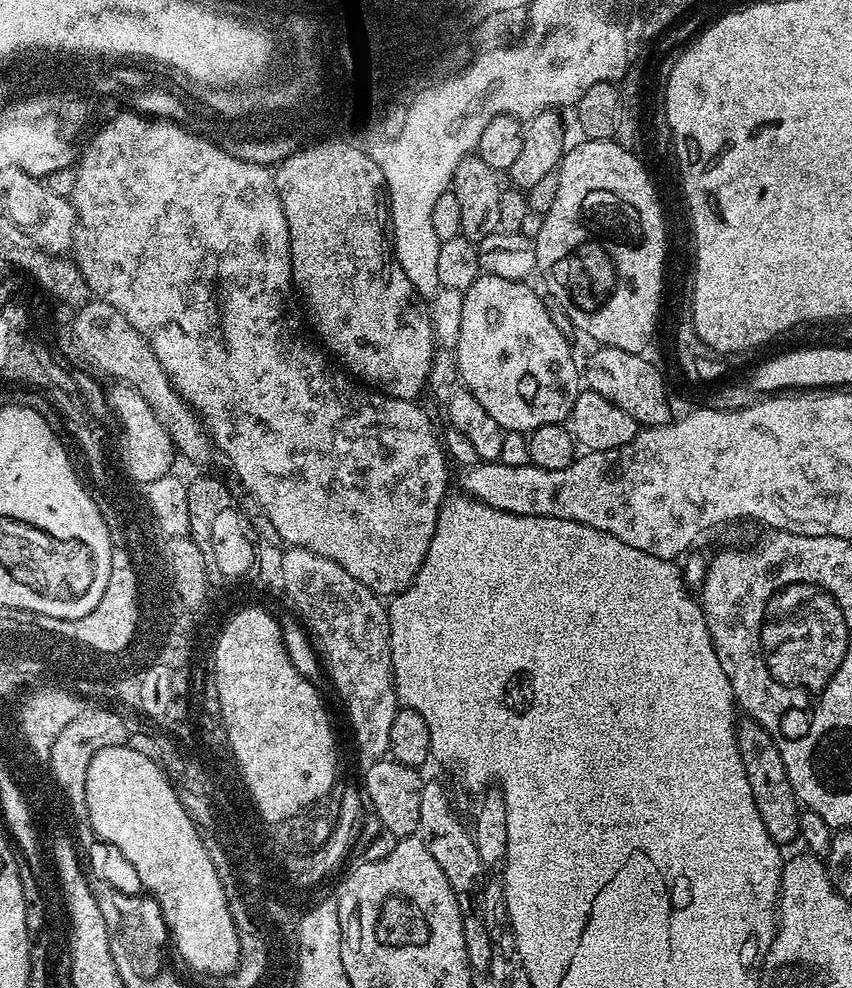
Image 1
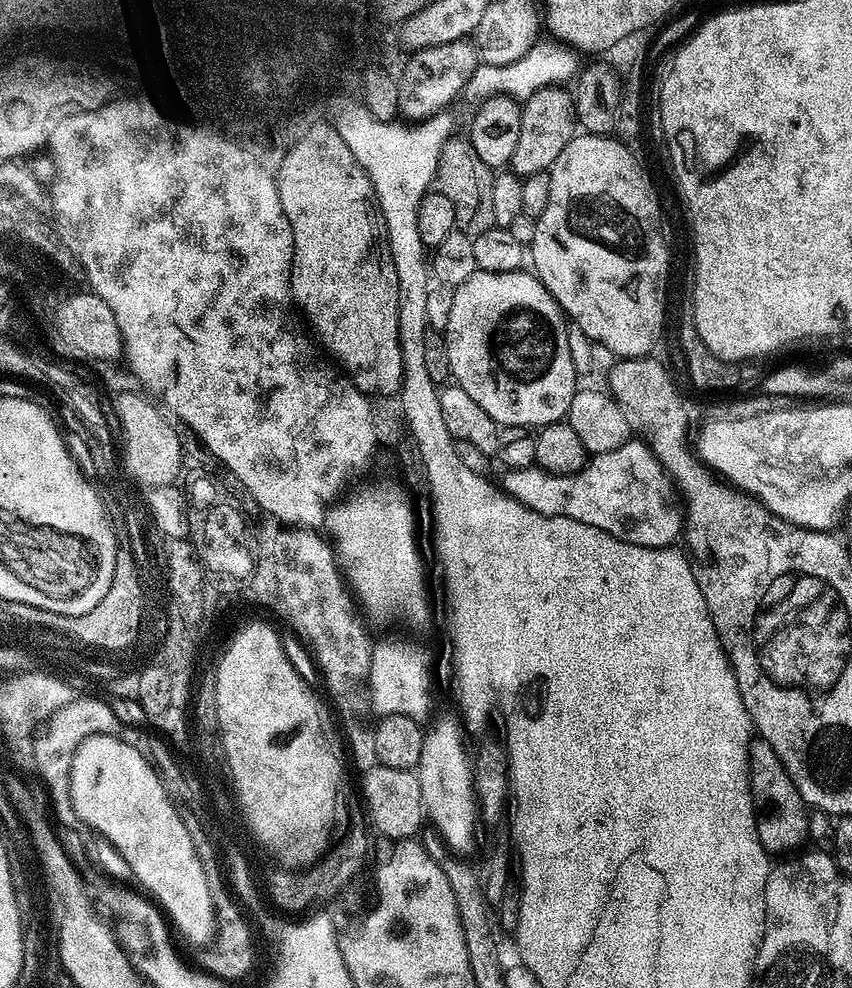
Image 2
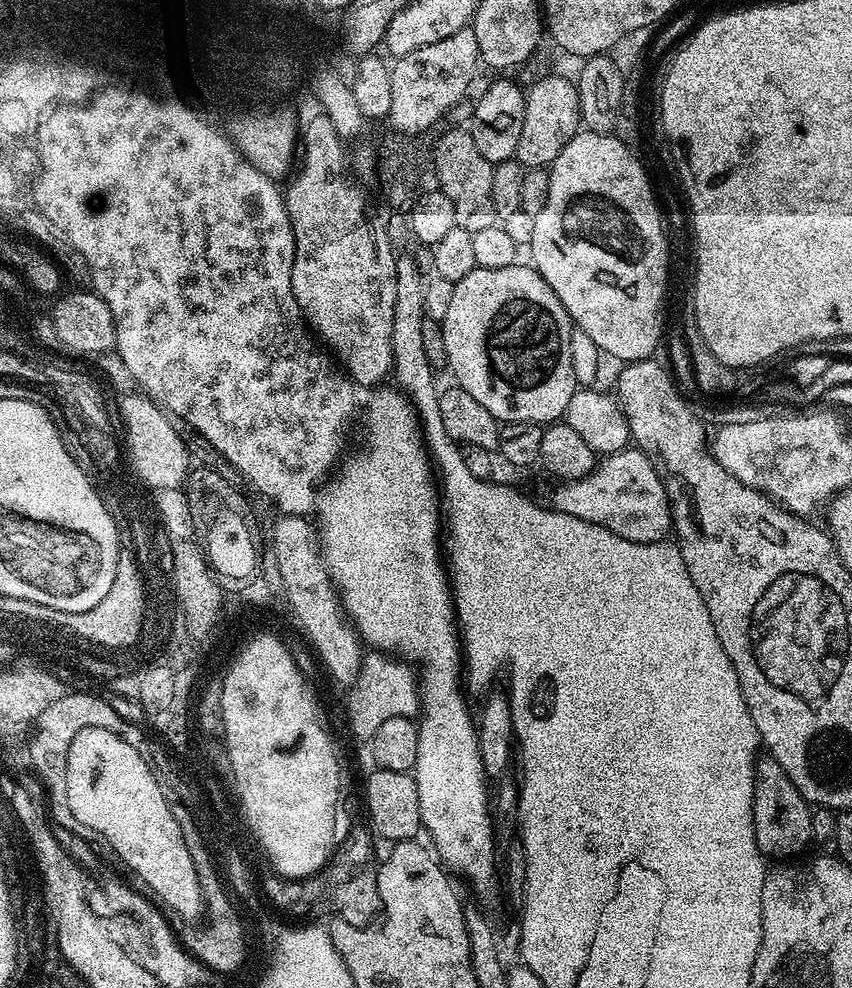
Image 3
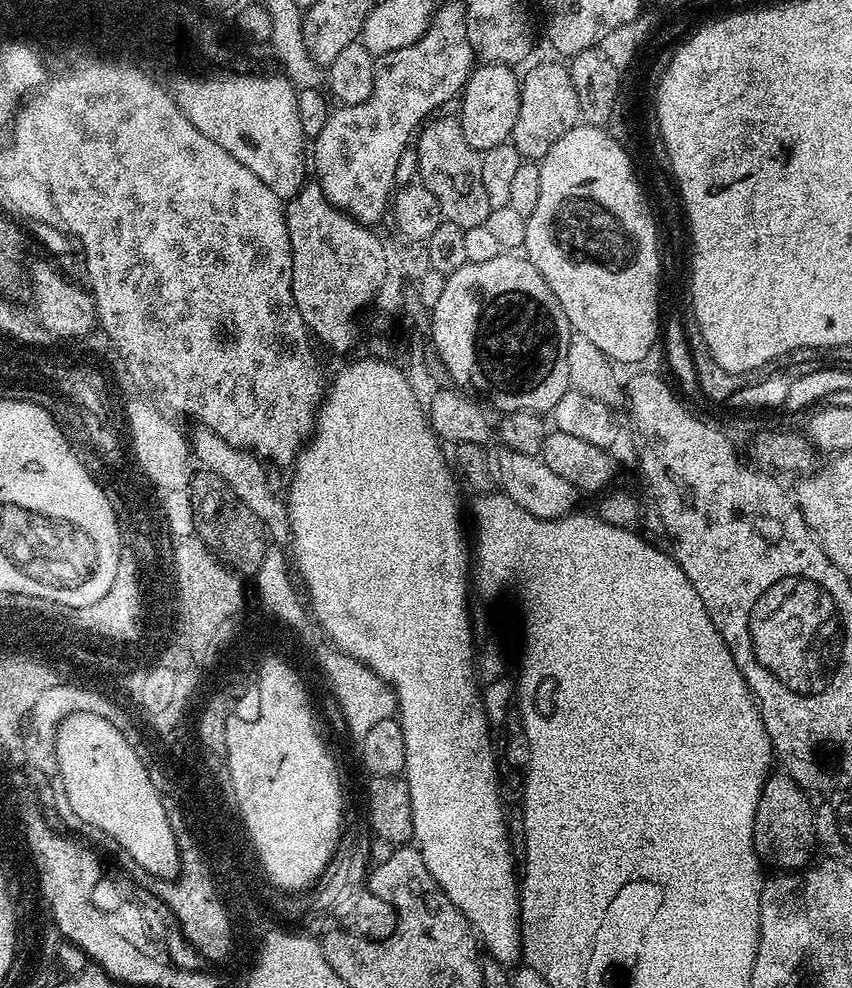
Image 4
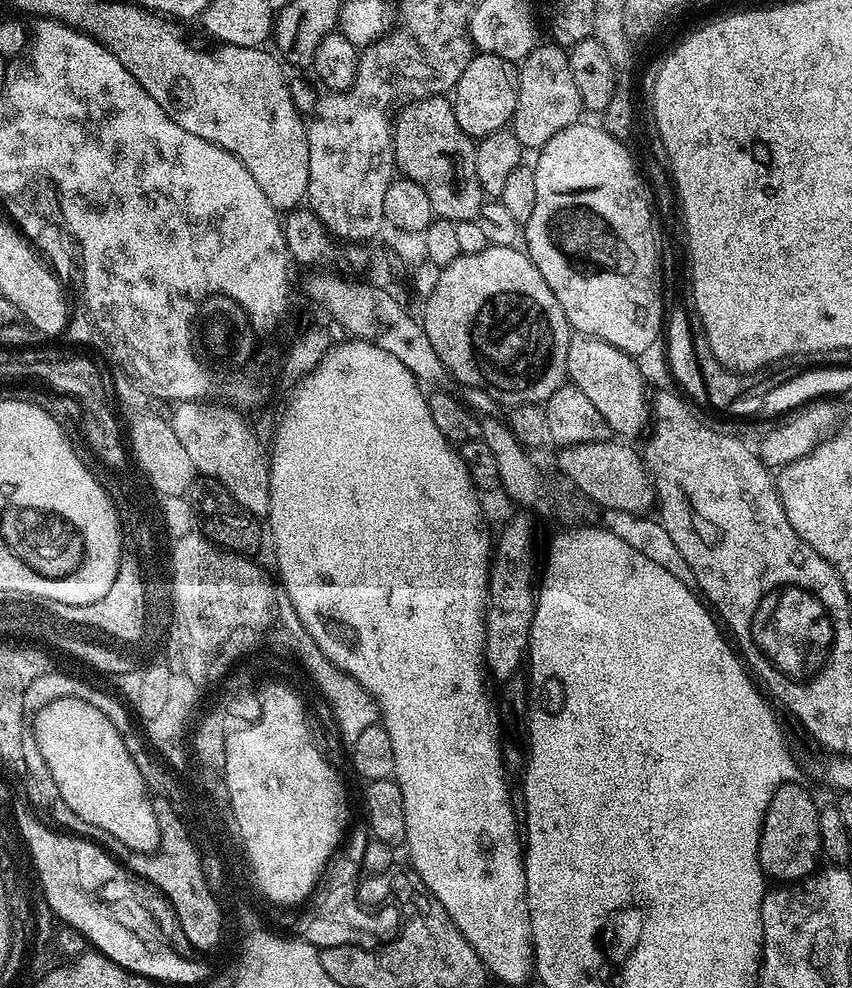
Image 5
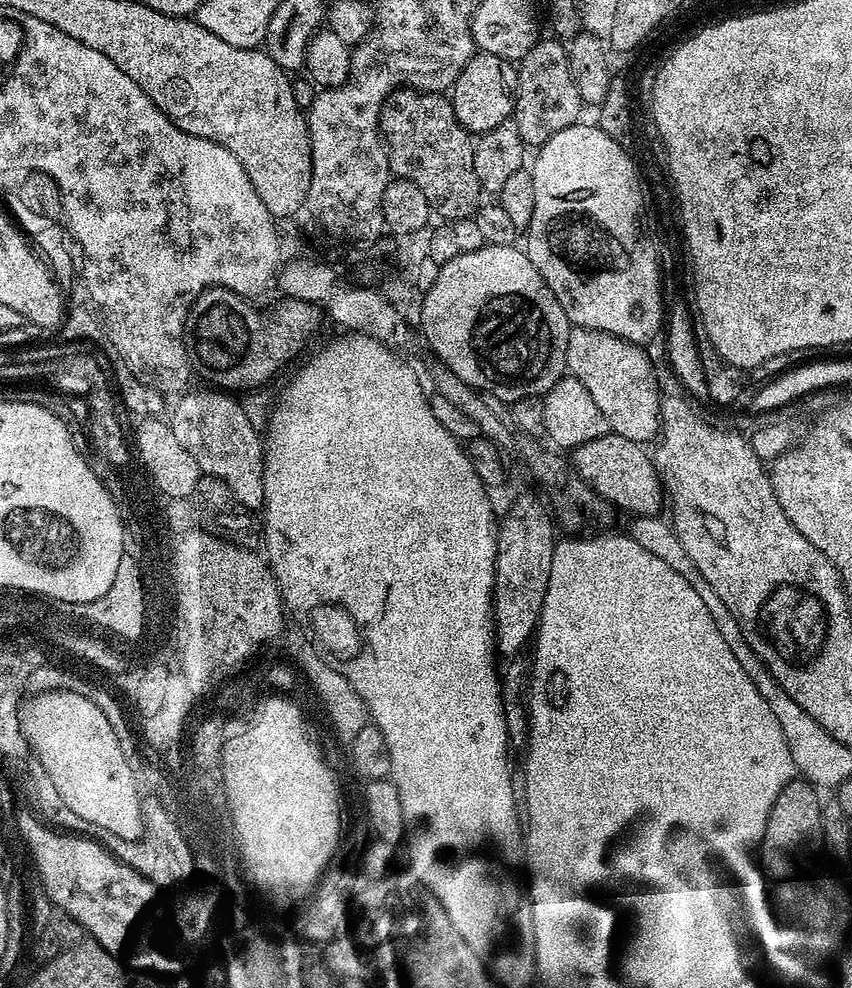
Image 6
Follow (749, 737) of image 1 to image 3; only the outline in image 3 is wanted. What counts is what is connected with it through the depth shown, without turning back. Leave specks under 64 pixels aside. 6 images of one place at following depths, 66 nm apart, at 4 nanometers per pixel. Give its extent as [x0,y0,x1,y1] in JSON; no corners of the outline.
[752,754,813,858]

